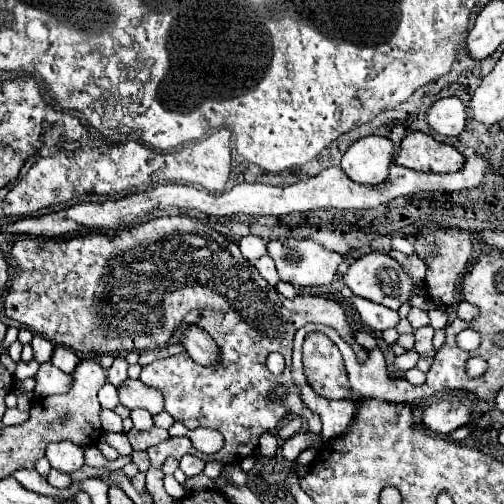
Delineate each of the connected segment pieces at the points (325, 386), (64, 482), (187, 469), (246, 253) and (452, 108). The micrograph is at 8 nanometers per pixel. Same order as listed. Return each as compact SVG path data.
M312 332L304 340L304 374L322 398L346 400L352 396L352 392L348 392L348 374L342 354L322 332Z
M52 468L50 474L48 474L48 482L50 482L52 486L56 486L56 488L68 488L68 486L72 486L70 474L66 474L66 472L56 472L54 468Z
M184 456L180 460L180 470L190 478L190 476L196 476L204 470L204 462L198 456Z
M244 236L240 242L240 252L246 260L258 260L260 256L266 254L266 244L260 236Z
M458 98L436 100L426 112L426 122L444 136L458 136L466 126L466 106Z

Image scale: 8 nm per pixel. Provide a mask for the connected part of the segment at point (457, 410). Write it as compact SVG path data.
M440 400L430 404L422 412L422 426L438 436L450 434L468 422L470 422L470 410L460 402Z

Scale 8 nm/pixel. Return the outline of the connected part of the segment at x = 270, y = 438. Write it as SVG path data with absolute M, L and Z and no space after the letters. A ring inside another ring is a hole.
M264 432L260 436L260 446L258 446L262 456L274 456L278 450L278 438L272 432Z

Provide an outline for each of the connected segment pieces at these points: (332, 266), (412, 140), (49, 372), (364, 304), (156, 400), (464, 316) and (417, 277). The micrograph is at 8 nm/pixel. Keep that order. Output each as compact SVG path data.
M274 240L268 242L268 254L276 262L276 270L284 282L296 284L296 286L322 286L330 284L336 268L344 260L342 254L326 250L324 246L316 244L314 240Z
M410 132L396 154L396 164L418 172L458 172L464 156L450 144L436 142L424 132Z
M50 362L40 364L40 370L36 374L36 388L34 394L38 398L54 394L63 394L72 388L72 376L60 372L56 366Z
M352 296L352 302L354 302L362 322L374 332L384 332L386 328L394 328L400 320L398 312L394 312L382 304L376 304L376 302L358 298L358 296Z
M132 378L124 380L124 384L120 384L118 388L118 396L120 396L120 404L124 404L128 410L144 408L150 414L158 414L164 410L162 392L142 384L140 380L132 380Z
M462 300L462 302L458 302L458 310L456 310L456 314L458 314L460 320L464 320L464 322L472 322L472 320L476 320L476 316L480 316L480 310L476 310L474 304L468 304L466 300Z
M390 250L388 254L392 258L396 258L406 268L406 272L412 276L412 280L416 284L414 286L414 292L420 292L420 284L424 282L424 276L426 276L426 264L418 256L406 256L406 254L398 252L398 250Z

